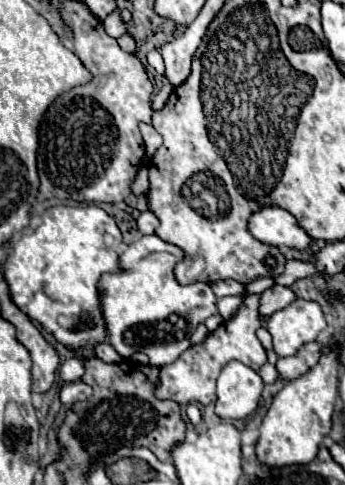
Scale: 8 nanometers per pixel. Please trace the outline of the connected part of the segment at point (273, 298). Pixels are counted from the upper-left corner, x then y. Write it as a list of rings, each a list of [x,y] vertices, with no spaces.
[[[274,284],[272,288],[268,288],[260,294],[260,308],[258,308],[260,316],[264,316],[264,318],[272,316],[276,310],[282,310],[284,306],[288,306],[294,298],[296,298],[296,294],[290,288]]]

